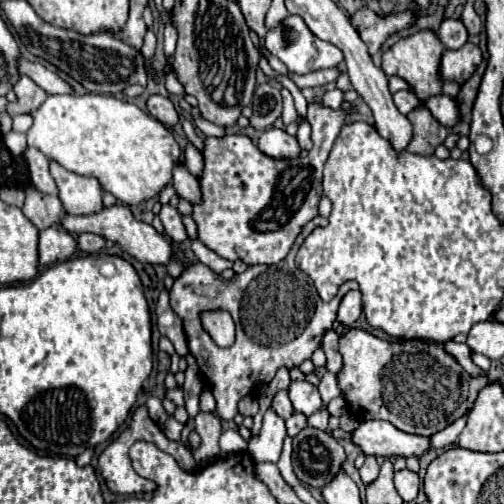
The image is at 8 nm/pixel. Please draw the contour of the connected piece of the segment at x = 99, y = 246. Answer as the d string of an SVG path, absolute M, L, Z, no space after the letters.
M84 233L84 235L78 235L78 247L84 249L84 253L98 253L104 249L104 239L100 235L94 235L94 233Z

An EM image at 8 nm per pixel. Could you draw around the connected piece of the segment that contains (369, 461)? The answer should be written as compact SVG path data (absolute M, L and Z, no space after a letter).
M366 457L366 463L362 465L362 469L360 469L360 479L362 479L362 483L364 485L370 485L376 477L378 477L378 461L376 461L376 457Z

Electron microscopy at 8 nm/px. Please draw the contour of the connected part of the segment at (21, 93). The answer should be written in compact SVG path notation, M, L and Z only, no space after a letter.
M24 75L16 83L14 93L18 95L18 102L6 106L6 111L12 118L18 114L38 109L46 101L46 97L48 97L44 93L44 89L40 89L30 77L24 77Z

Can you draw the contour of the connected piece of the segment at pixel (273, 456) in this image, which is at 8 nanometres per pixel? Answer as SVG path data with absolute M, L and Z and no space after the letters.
M272 409L264 413L264 421L258 435L252 435L248 441L248 451L252 453L254 461L272 461L276 463L282 451L282 441L286 437L284 419L280 419Z

